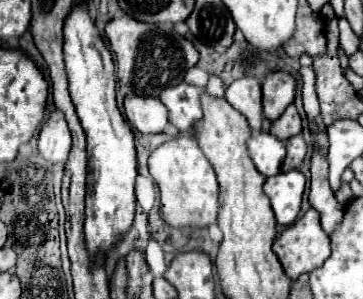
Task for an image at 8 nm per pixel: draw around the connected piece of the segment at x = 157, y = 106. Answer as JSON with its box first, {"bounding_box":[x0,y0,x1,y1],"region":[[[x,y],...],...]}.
{"bounding_box":[123,93,167,133],"region":[[[129,93],[123,101],[127,121],[141,133],[161,133],[167,121],[167,107],[157,97]]]}

